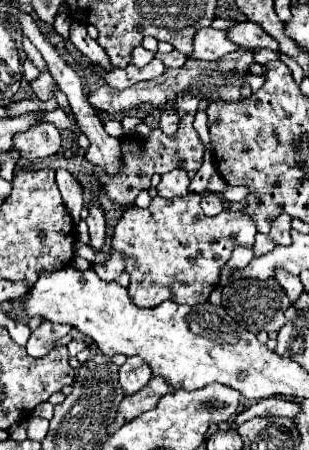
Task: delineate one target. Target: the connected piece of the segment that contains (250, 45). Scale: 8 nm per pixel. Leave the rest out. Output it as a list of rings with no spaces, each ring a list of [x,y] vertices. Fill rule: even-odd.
[[[251,21],[237,23],[239,25],[239,31],[237,31],[237,25],[227,31],[227,35],[229,35],[229,39],[233,43],[247,49],[267,48],[275,52],[279,50],[278,43],[275,39],[271,39],[257,23],[253,23],[249,27],[247,27],[247,23],[251,23]],[[235,35],[239,35],[239,39]]]

